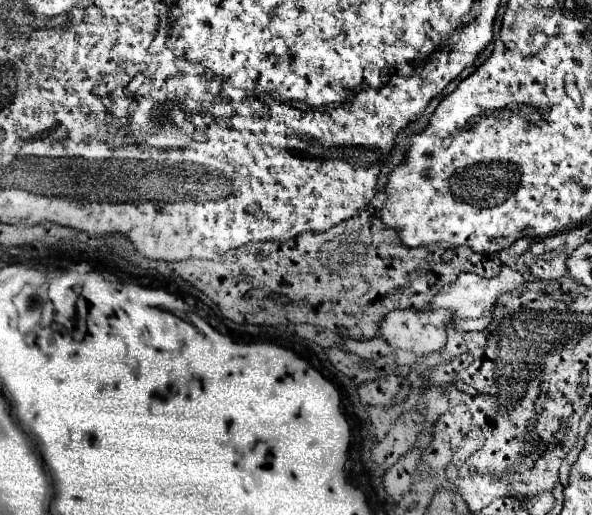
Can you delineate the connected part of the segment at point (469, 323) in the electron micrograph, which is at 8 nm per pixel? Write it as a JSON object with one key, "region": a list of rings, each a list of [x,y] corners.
{"region":[[[502,265],[500,273],[496,277],[482,277],[482,275],[474,275],[474,273],[458,273],[456,281],[452,285],[442,287],[442,291],[438,291],[432,299],[430,299],[430,309],[446,309],[452,313],[452,321],[448,323],[448,327],[458,329],[458,331],[484,331],[486,325],[490,323],[490,315],[492,315],[492,305],[498,299],[498,295],[508,293],[508,291],[522,291],[524,287],[524,277]]]}

